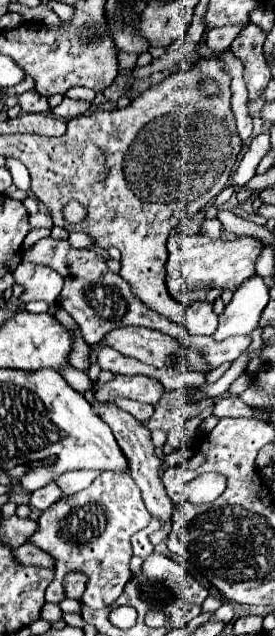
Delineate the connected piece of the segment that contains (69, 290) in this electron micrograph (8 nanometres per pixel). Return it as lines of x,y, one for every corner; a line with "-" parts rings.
51,236
43,238
27,254
23,254
23,260
35,262
41,266
49,266
51,270
55,270
57,274
63,276
65,286
63,286
57,302
61,308
65,308
75,318
87,344
99,342
107,334
107,330
113,330
117,326
141,324
141,326
159,330
179,342
181,350
171,362
171,368
177,372
191,372
191,364
185,356
185,352
191,348
197,350
199,354
203,354
203,358
207,360
207,366
209,366
207,372
211,372
213,368
221,366
223,362
233,362
251,344
251,336
231,336
221,342
213,340
211,336
189,336
187,330
183,326
179,326
177,322
169,322
167,318
161,318
161,314
145,308
145,304
129,290
129,284
123,278
119,278
119,274
113,274
107,268
105,258
101,254
97,254
93,250
77,250
67,240
53,240

